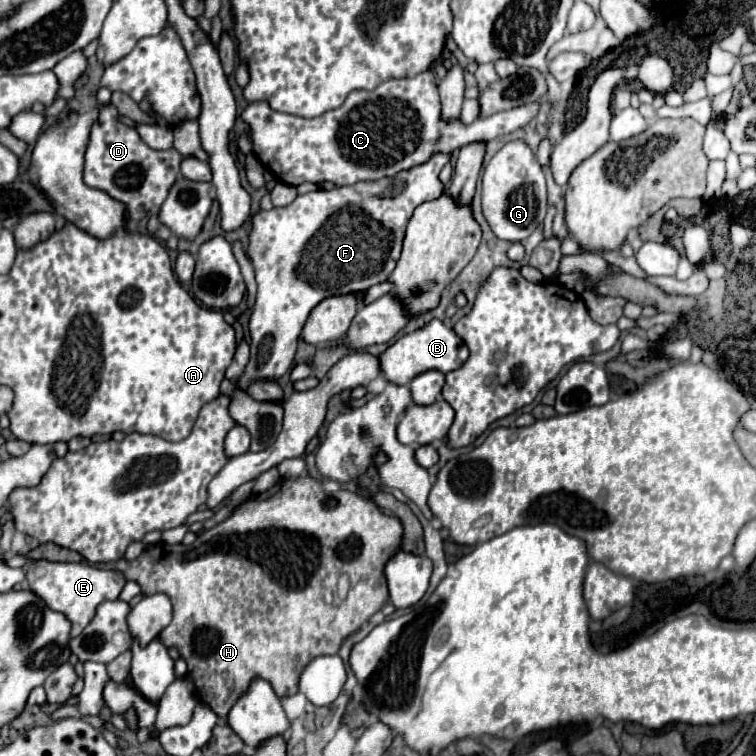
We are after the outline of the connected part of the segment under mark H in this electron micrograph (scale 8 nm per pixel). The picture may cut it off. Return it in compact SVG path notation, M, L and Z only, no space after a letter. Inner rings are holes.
M312 477L280 479L270 491L246 499L220 525L198 533L190 547L158 543L134 561L118 559L118 571L140 583L144 593L162 591L170 597L174 619L162 631L160 641L180 651L188 663L196 697L224 717L254 677L266 679L278 697L294 695L298 677L312 659L338 653L342 641L384 607L390 597L384 567L400 551L402 535L404 529L398 517L382 513L374 501L358 493L344 489L324 493ZM340 573L350 573L354 583L350 583L346 599L338 601L336 583Z

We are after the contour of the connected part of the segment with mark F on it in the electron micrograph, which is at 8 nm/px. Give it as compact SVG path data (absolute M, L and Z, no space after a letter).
M436 153L432 161L406 169L394 177L384 177L378 181L358 181L354 185L318 189L314 193L298 195L286 207L272 207L270 211L260 209L250 217L248 231L248 259L256 273L258 295L250 315L250 361L244 375L236 381L242 389L254 379L278 379L282 377L294 361L296 343L300 331L310 315L310 311L326 297L366 293L372 285L390 279L396 261L400 259L402 241L406 235L406 225L420 203L434 201L444 195L444 185L438 175L440 169L450 161L448 155Z

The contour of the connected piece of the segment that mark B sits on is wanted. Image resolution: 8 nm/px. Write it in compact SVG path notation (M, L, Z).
M432 319L426 327L412 331L404 337L400 337L394 345L390 345L382 355L380 355L380 367L386 377L386 381L392 381L396 385L406 385L412 381L416 375L436 369L440 373L456 371L464 365L468 359L468 347L466 343L454 333L454 329L446 327L440 319Z

